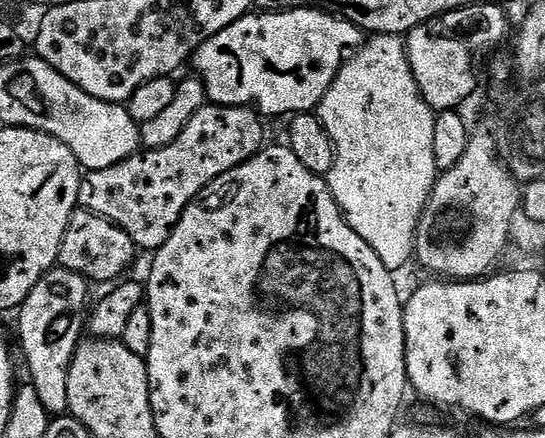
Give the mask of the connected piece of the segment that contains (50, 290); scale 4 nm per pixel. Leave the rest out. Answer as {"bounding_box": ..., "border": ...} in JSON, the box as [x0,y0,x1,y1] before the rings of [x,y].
{"bounding_box":[17,266,89,418],"border":[[[56,266],[39,279],[37,286],[33,286],[29,298],[25,298],[23,307],[17,312],[19,344],[23,347],[24,358],[27,359],[27,372],[31,375],[28,376],[29,383],[37,390],[37,395],[41,398],[41,406],[53,418],[64,415],[69,409],[69,366],[81,343],[79,331],[82,328],[84,331],[85,328],[85,313],[89,308],[87,288],[89,288],[89,281],[81,274]]]}

